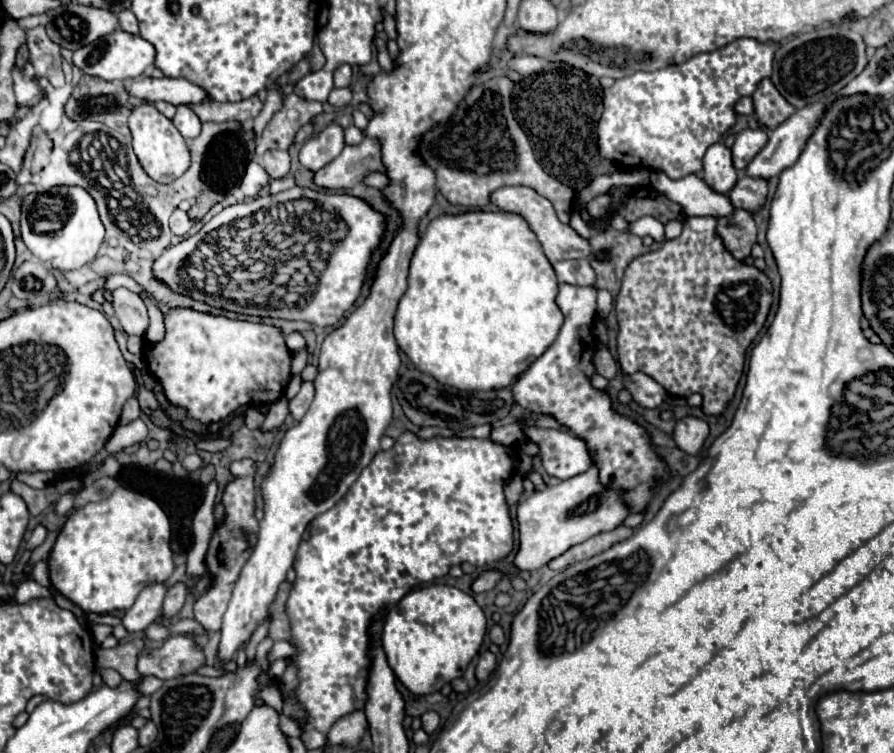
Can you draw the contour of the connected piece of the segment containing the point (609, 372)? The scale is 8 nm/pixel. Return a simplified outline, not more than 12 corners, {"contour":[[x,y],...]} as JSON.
{"contour":[[605,348],[595,354],[597,374],[613,380],[619,370]]}

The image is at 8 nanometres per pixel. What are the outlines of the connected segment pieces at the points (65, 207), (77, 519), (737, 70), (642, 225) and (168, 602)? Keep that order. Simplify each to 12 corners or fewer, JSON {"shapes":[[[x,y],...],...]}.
{"shapes":[[[85,188],[23,198],[21,236],[36,262],[67,272],[105,238]],[[119,486],[65,522],[51,584],[127,610],[171,576],[171,526]],[[741,38],[605,90],[601,156],[701,174],[777,44]],[[653,216],[631,224],[631,234],[665,240],[663,224]],[[183,582],[167,590],[163,618],[175,618],[181,612],[187,586]]]}

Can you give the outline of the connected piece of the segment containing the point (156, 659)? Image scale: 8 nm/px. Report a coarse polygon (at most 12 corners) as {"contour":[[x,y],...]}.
{"contour":[[191,636],[145,646],[137,660],[143,676],[163,680],[203,666]]}

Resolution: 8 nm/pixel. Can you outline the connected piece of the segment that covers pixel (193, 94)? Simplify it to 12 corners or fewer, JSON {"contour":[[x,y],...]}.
{"contour":[[141,76],[127,92],[147,102],[173,106],[211,100],[197,84],[183,78]]}

